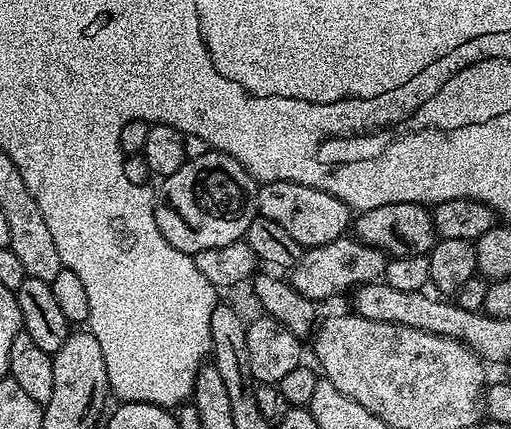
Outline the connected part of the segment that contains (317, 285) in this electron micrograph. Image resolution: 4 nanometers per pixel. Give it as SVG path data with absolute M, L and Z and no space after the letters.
M344 235L333 239L333 243L321 243L321 247L306 250L303 258L290 270L289 280L301 295L305 295L310 301L322 303L338 293L350 294L360 285L378 282L387 270L388 260L388 254L377 247L369 247L354 236Z

